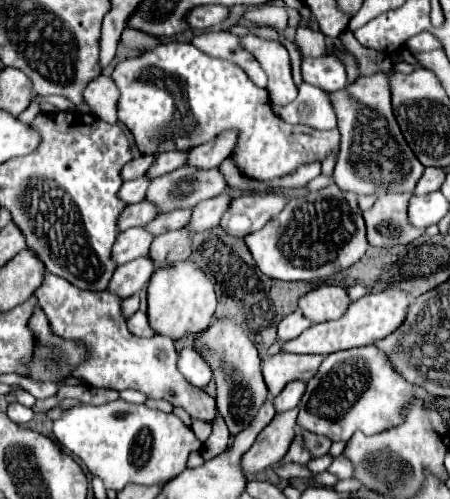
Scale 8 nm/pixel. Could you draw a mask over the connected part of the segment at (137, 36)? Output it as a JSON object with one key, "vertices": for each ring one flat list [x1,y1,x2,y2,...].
{"vertices":[[129,27,124,29,120,40,125,45,129,45,130,48,143,53,153,50,154,47,158,47,161,43,153,36]]}

